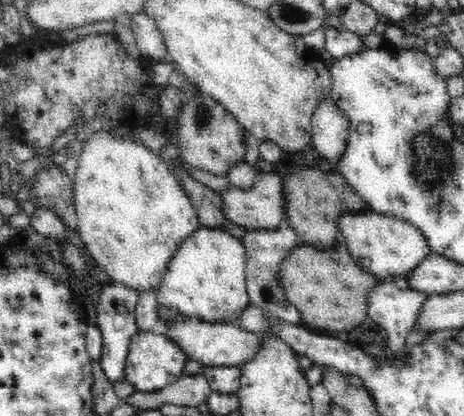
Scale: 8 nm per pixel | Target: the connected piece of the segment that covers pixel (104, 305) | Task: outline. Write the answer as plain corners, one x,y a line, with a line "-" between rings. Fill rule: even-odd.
111,282
104,285
96,304
97,327
102,333
102,353
100,367
104,370
109,382
121,382
125,379
125,362
128,357
132,337
138,333
136,324
136,306
140,297
139,291

